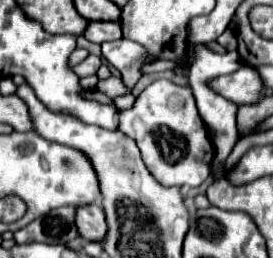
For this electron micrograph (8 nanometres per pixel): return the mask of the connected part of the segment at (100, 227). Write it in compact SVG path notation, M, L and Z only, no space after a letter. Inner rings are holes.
M99 202L91 204L91 206L81 206L77 208L77 228L79 228L79 234L85 238L85 240L91 240L91 242L101 242L107 234L107 222L105 222L105 210Z

